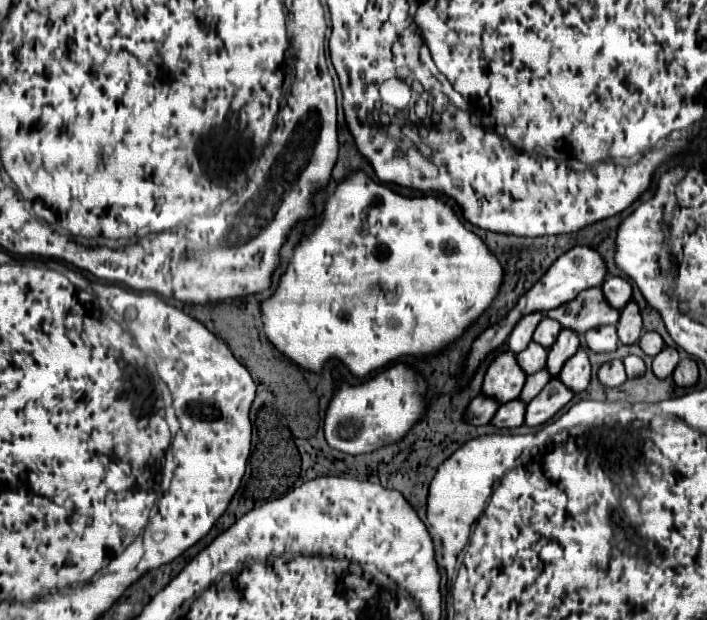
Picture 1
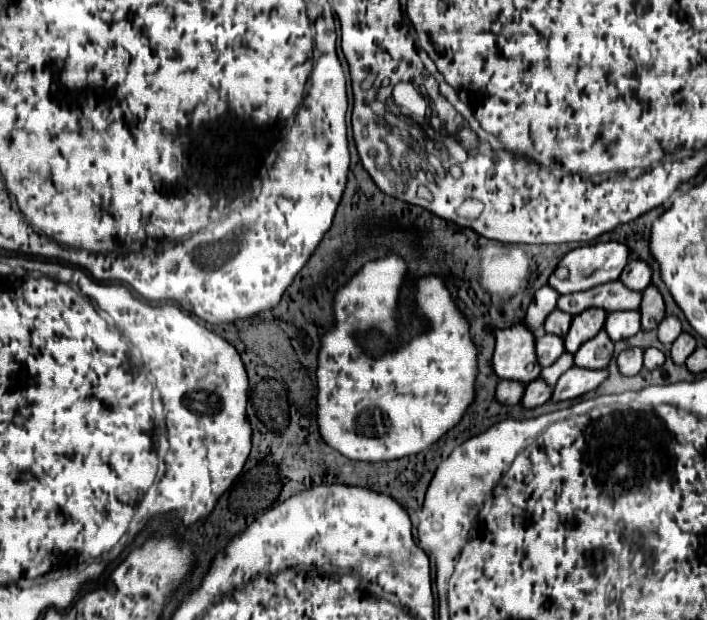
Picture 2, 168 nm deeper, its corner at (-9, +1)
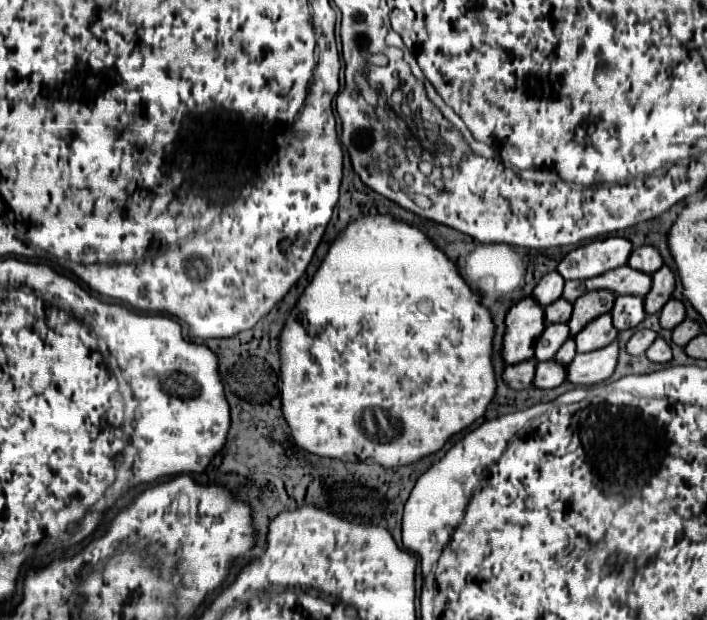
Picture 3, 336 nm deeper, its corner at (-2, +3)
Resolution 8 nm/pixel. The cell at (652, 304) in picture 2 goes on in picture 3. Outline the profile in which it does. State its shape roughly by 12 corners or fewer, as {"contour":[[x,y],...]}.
{"contour":[[670,267],[652,275],[644,311],[654,315],[672,297],[676,277]]}

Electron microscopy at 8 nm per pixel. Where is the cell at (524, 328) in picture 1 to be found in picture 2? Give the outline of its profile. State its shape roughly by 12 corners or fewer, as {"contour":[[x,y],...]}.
{"contour":[[543,285],[529,305],[525,323],[537,333],[557,307],[559,293]]}

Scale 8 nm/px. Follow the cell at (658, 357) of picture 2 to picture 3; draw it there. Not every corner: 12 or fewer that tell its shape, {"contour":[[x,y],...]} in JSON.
{"contour":[[664,339],[648,347],[646,357],[654,363],[668,363],[672,349]]}

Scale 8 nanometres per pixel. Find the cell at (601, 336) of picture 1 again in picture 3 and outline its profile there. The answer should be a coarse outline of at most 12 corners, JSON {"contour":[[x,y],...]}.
{"contour":[[620,295],[610,311],[618,331],[644,317],[644,299]]}

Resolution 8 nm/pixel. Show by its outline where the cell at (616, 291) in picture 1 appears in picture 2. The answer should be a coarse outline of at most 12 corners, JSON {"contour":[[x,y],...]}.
{"contour":[[631,259],[619,277],[625,285],[645,291],[651,267],[643,259]]}

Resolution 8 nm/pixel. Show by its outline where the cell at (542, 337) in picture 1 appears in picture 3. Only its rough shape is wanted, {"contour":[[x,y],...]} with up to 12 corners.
{"contour":[[558,299],[544,309],[548,323],[566,323],[572,303]]}

